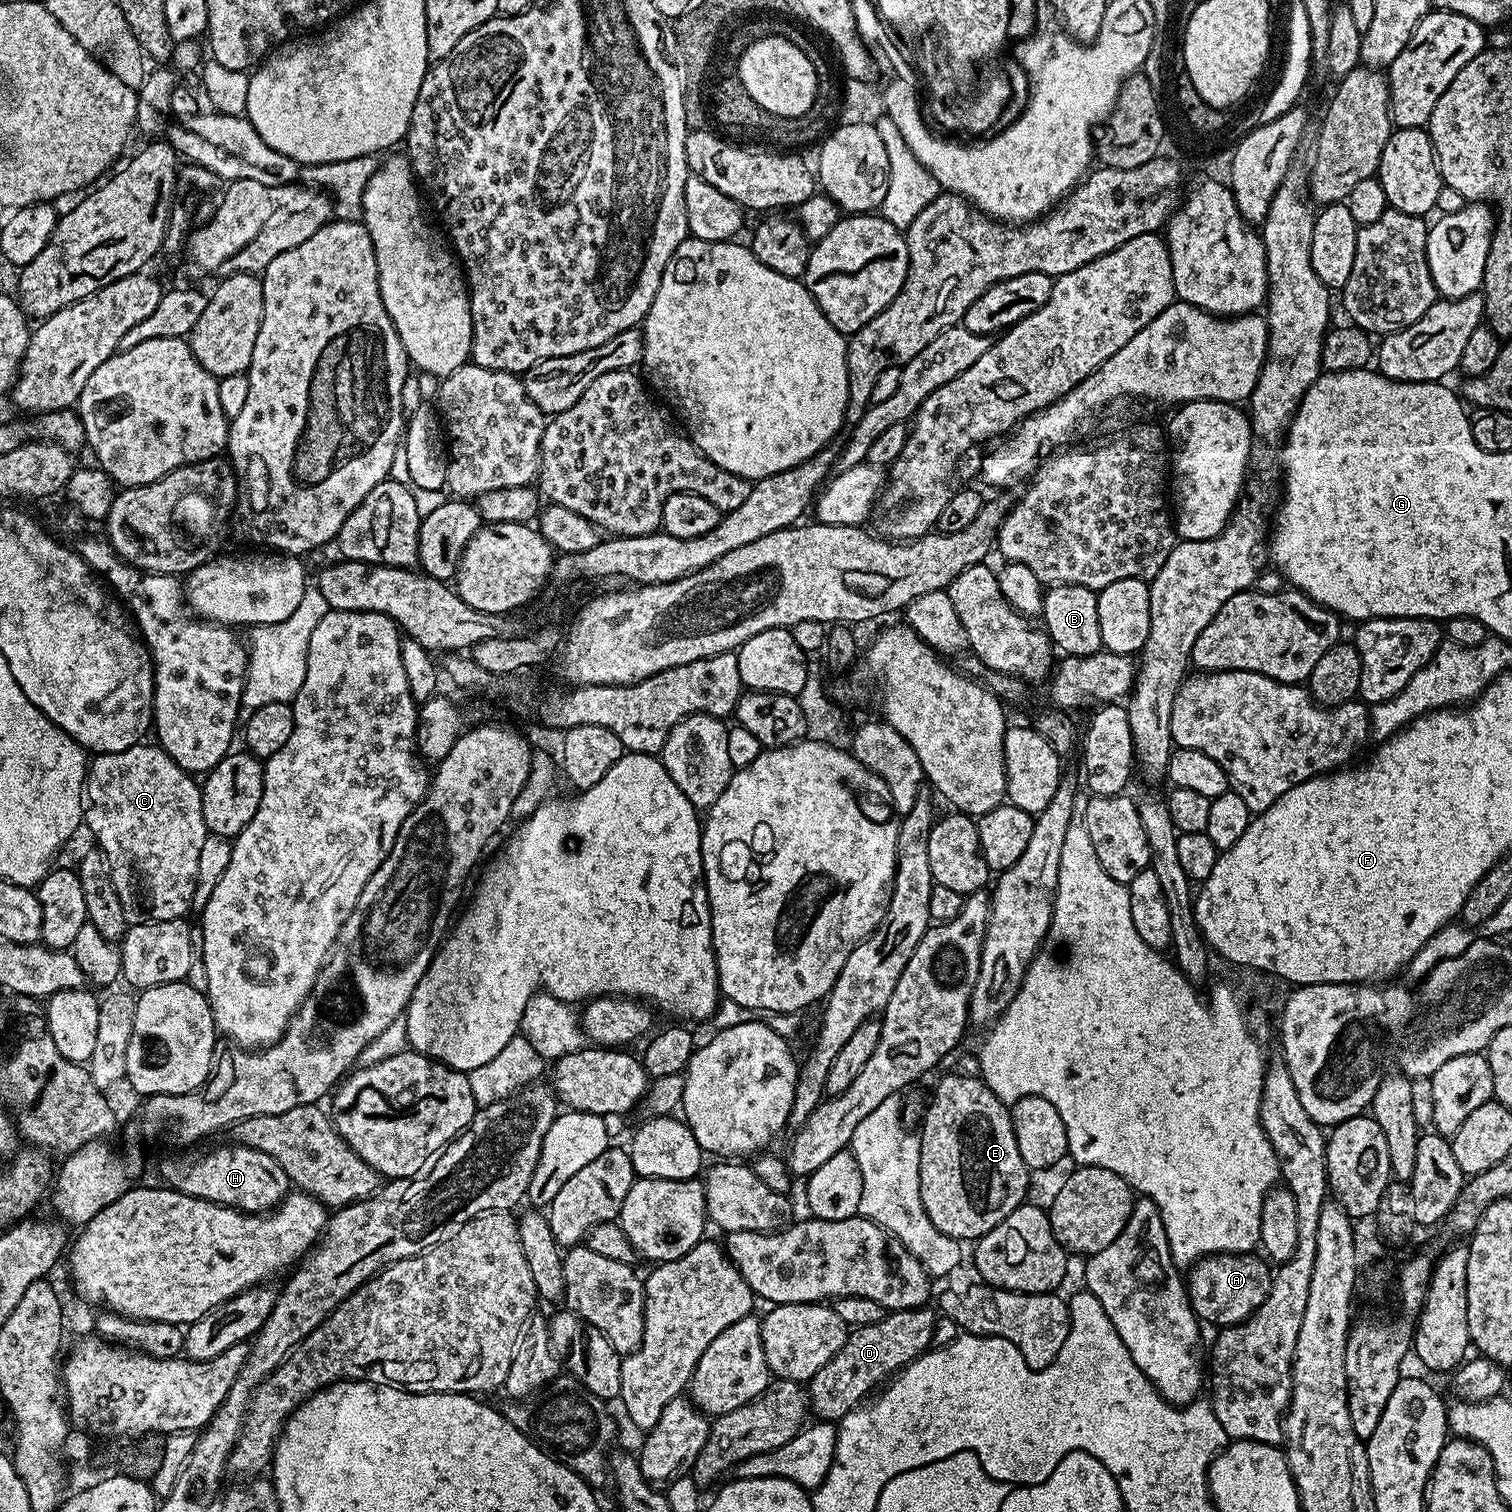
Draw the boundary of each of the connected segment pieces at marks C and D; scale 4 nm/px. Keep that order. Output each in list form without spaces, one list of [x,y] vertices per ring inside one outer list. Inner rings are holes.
[[[152,742],[135,744],[130,746],[130,750],[103,753],[97,755],[89,763],[88,774],[84,777],[84,799],[87,808],[83,823],[86,828],[89,828],[96,835],[95,843],[108,856],[108,861],[112,867],[112,877],[118,886],[118,894],[122,898],[125,909],[132,910],[135,904],[141,904],[142,907],[148,908],[149,913],[147,915],[154,920],[178,920],[189,915],[187,912],[190,912],[192,908],[194,886],[198,878],[198,854],[202,850],[202,842],[206,842],[206,838],[210,834],[206,822],[202,818],[202,794],[200,789],[201,785],[193,773],[182,770],[182,766],[178,766],[178,762],[174,762],[174,758],[170,758],[170,754],[166,754],[163,748]],[[136,876],[140,879],[144,892],[136,892]]]
[[[925,1306],[888,1312],[870,1326],[852,1328],[842,1350],[838,1350],[838,1354],[834,1354],[834,1358],[830,1358],[830,1362],[826,1362],[826,1366],[822,1366],[822,1370],[807,1381],[811,1411],[815,1415],[817,1412],[821,1421],[839,1422],[852,1409],[865,1403],[864,1395],[871,1388],[879,1389],[890,1377],[929,1351],[934,1344],[938,1319],[937,1313],[932,1313],[930,1309]]]

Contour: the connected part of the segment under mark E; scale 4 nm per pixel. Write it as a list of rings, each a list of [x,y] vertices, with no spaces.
[[[952,1072],[949,1076],[944,1076],[936,1084],[936,1089],[932,1092],[932,1097],[928,1100],[928,1109],[922,1112],[922,1123],[924,1125],[918,1128],[918,1135],[921,1142],[921,1200],[922,1206],[925,1207],[926,1214],[929,1215],[930,1222],[934,1224],[942,1232],[942,1234],[959,1240],[961,1242],[975,1242],[984,1236],[990,1230],[994,1230],[994,1226],[998,1226],[998,1222],[1002,1222],[1002,1218],[1010,1215],[1018,1205],[1025,1203],[1028,1194],[1029,1185],[1029,1168],[1022,1160],[1022,1155],[1018,1152],[1018,1143],[1014,1134],[1014,1126],[1012,1125],[1012,1113],[1009,1105],[1002,1101],[984,1085],[983,1079],[979,1075],[963,1076],[960,1072]]]

